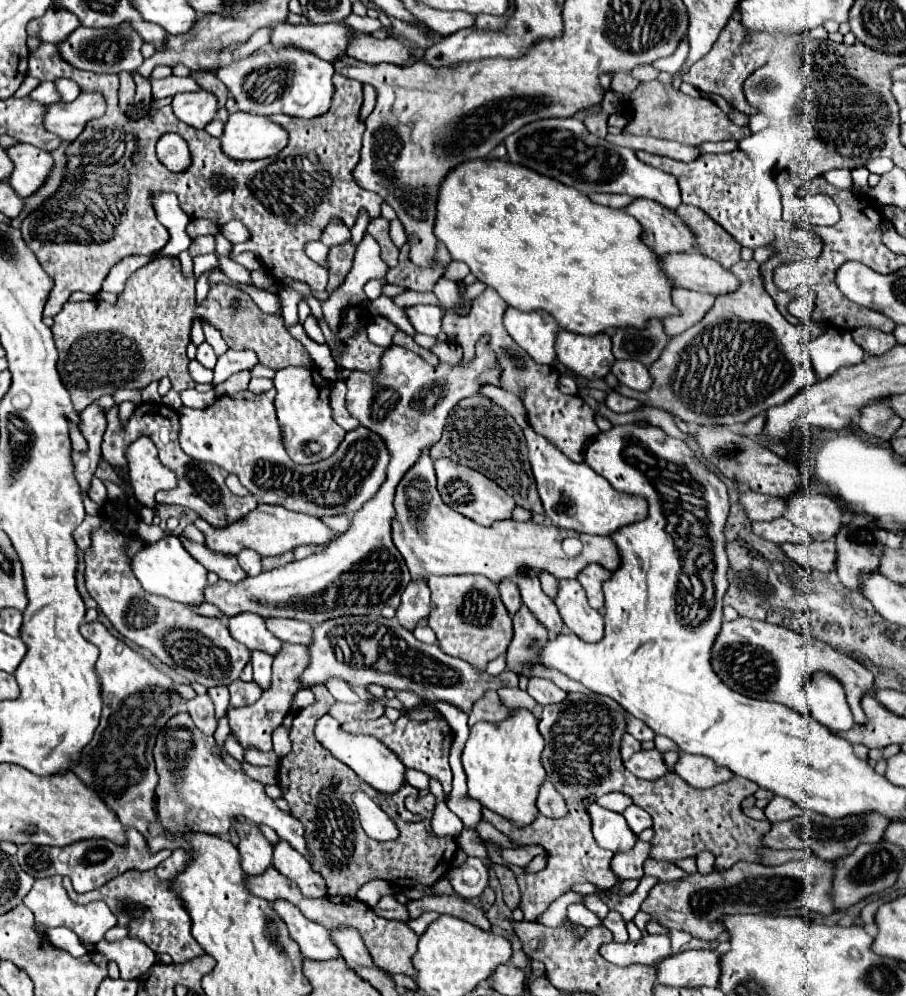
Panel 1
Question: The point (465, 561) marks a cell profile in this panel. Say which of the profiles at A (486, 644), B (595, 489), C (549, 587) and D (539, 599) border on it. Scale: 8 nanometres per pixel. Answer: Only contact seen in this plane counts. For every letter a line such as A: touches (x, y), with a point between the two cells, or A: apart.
A: touches (465, 574)
B: touches (576, 530)
C: touches (549, 573)
D: touches (525, 569)

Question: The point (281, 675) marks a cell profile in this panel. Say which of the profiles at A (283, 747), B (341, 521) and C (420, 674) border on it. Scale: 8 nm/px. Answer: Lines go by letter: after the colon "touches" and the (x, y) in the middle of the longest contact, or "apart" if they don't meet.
A: touches (272, 735)
B: apart
C: touches (304, 667)

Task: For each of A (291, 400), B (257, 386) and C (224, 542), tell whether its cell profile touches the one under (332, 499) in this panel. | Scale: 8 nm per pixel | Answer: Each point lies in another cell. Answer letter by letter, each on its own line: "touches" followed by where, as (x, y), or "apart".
A: touches (283, 442)
B: touches (260, 393)
C: touches (290, 509)

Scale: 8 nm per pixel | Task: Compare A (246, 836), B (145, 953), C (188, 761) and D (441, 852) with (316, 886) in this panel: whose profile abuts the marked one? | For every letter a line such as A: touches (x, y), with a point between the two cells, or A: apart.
A: touches (271, 855)
B: apart
C: touches (292, 846)
D: touches (317, 873)

